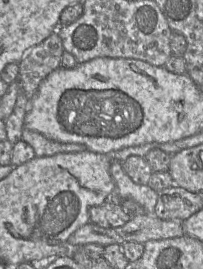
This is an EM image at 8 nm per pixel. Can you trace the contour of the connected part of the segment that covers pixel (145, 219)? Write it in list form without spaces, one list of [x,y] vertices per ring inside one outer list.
[[[155,215],[132,216],[124,225],[104,228],[91,222],[78,228],[68,239],[73,247],[82,247],[89,243],[102,246],[122,245],[125,242],[146,243],[150,240],[161,240],[184,235],[182,222],[163,220]]]

